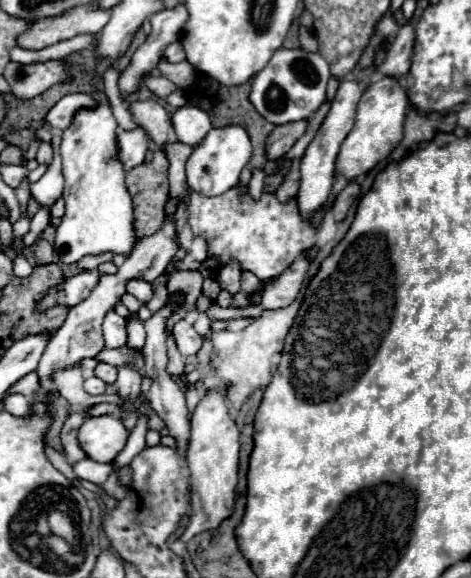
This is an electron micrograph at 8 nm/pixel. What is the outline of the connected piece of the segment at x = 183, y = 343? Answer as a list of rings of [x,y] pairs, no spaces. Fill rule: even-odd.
[[[197,310],[190,312],[185,319],[176,322],[172,328],[172,334],[176,338],[176,346],[178,346],[180,354],[184,354],[184,356],[194,356],[202,348],[202,338],[192,328],[192,323],[195,322],[197,314]]]

